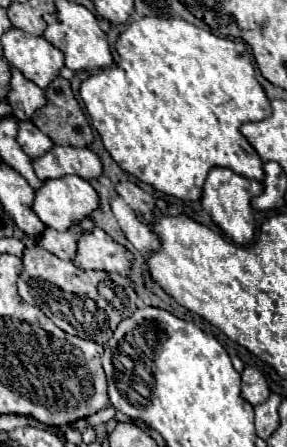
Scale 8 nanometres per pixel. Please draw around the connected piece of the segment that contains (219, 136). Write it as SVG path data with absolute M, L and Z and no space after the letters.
M145 16L131 22L117 36L117 54L124 61L111 68L93 72L81 82L79 94L91 118L91 126L99 132L105 150L129 174L159 192L181 200L199 200L207 172L213 166L229 168L245 178L259 180L263 160L241 136L239 126L269 116L269 98L255 78L255 70L241 40L215 36L183 18Z

